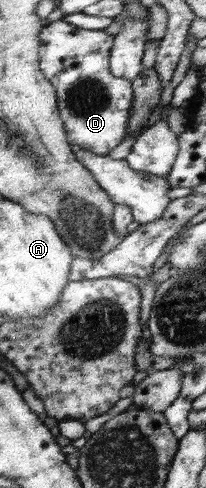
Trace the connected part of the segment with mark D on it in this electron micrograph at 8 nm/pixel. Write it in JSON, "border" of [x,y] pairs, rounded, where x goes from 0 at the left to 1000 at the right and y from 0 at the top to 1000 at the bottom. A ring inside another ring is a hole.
{"border":[[[306,39],[228,47],[194,64],[194,141],[272,178],[330,289],[490,318],[524,316],[607,287],[655,203],[641,168],[549,156],[539,105],[553,82],[553,72],[510,61],[398,59]]]}

